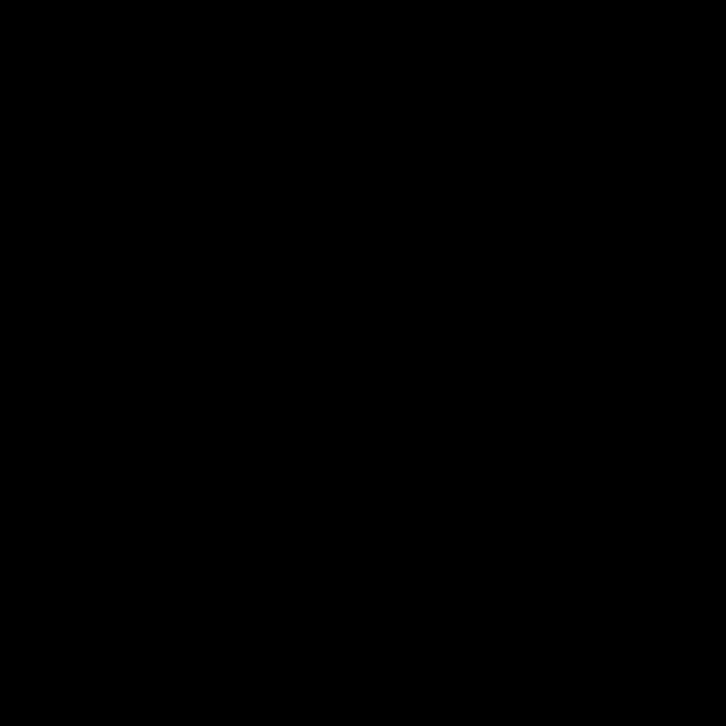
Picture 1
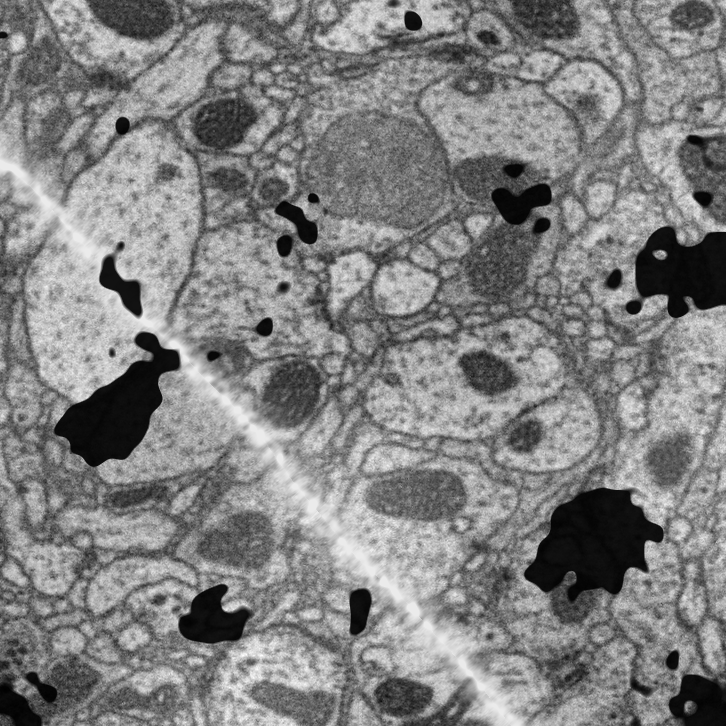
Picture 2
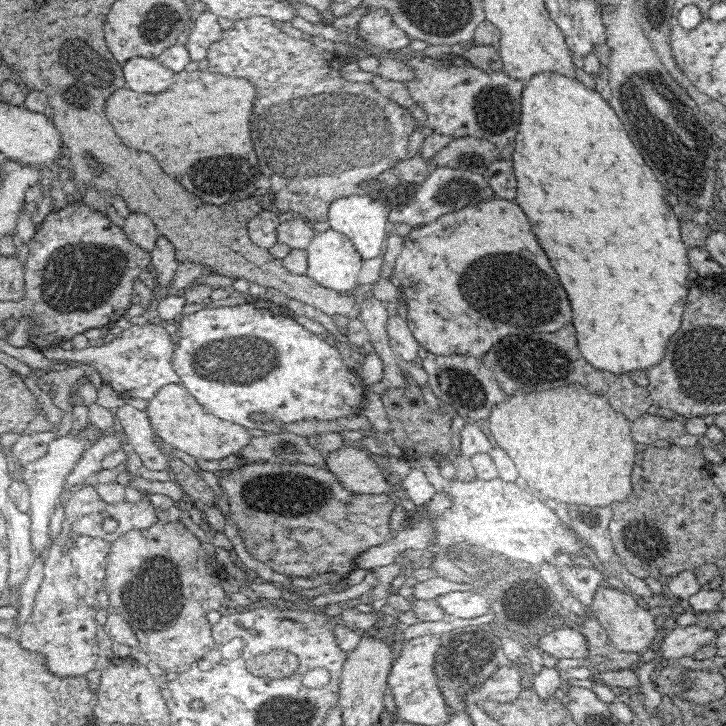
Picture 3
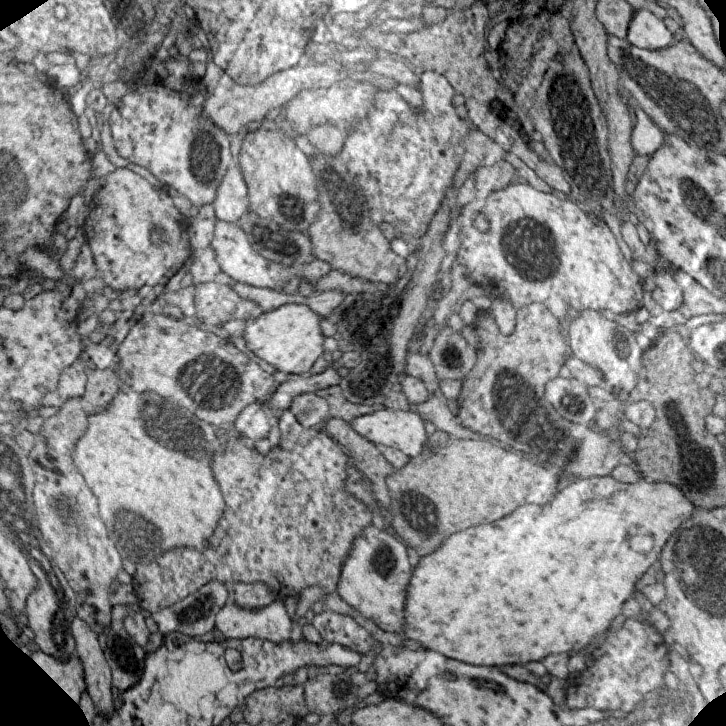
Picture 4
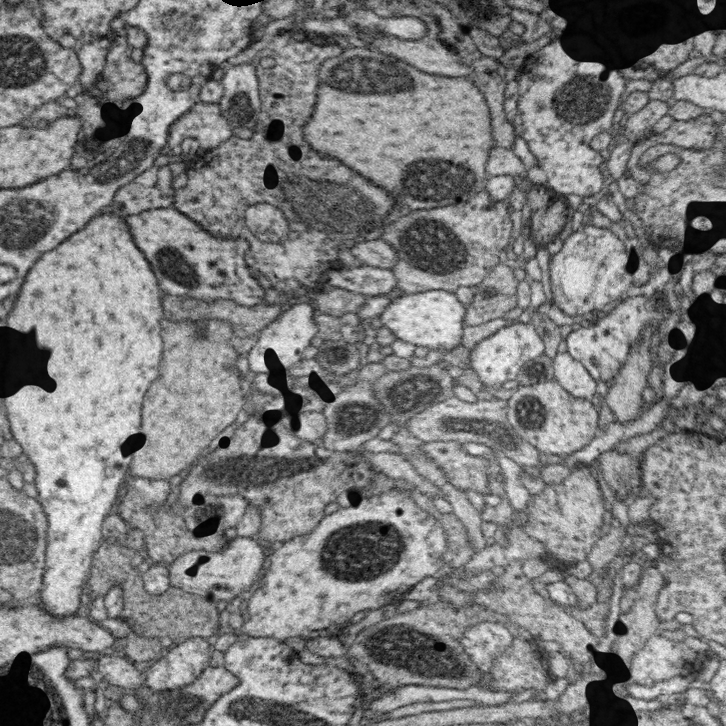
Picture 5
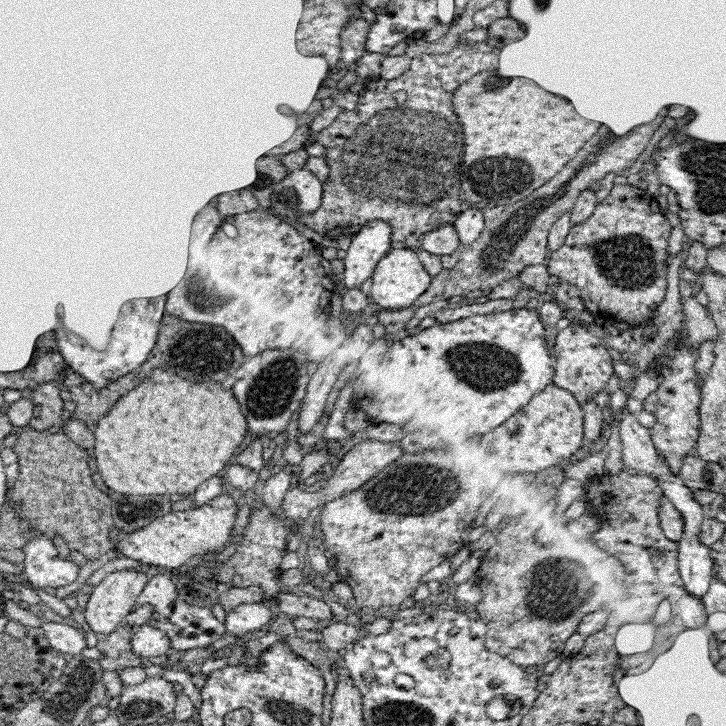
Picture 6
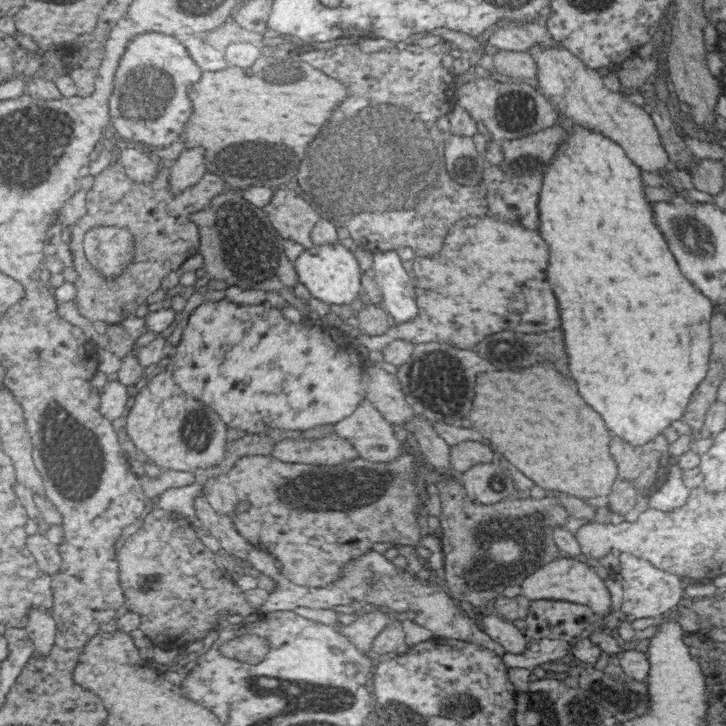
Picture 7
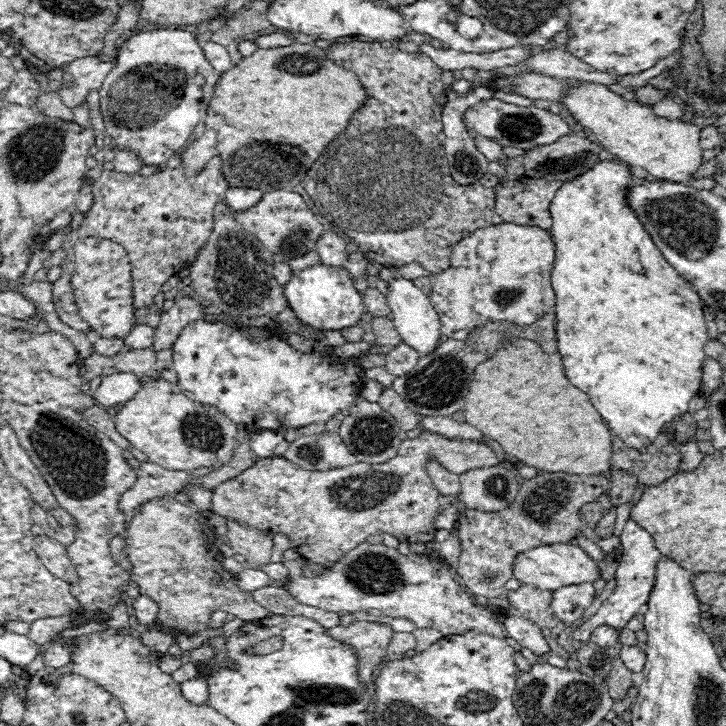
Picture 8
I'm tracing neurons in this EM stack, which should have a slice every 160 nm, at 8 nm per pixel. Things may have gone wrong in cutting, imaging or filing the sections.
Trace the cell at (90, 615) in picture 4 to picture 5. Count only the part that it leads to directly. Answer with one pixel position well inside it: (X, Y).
(448, 52)

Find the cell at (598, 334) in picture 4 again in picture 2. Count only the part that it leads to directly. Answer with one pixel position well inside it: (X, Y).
(109, 588)

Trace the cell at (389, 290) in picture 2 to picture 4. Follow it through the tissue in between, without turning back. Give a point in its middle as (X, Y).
(282, 336)

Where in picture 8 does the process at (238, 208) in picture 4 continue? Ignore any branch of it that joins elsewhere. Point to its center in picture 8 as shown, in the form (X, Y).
(117, 388)

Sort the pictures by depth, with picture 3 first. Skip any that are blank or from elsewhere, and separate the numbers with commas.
3, 6, 2, 7, 8, 5, 4

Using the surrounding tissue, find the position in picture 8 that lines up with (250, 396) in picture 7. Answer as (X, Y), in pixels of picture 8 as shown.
(262, 408)

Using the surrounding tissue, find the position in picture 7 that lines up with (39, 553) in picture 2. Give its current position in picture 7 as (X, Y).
(665, 569)

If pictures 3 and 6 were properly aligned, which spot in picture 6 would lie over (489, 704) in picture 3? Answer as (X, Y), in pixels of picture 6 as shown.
(234, 714)

